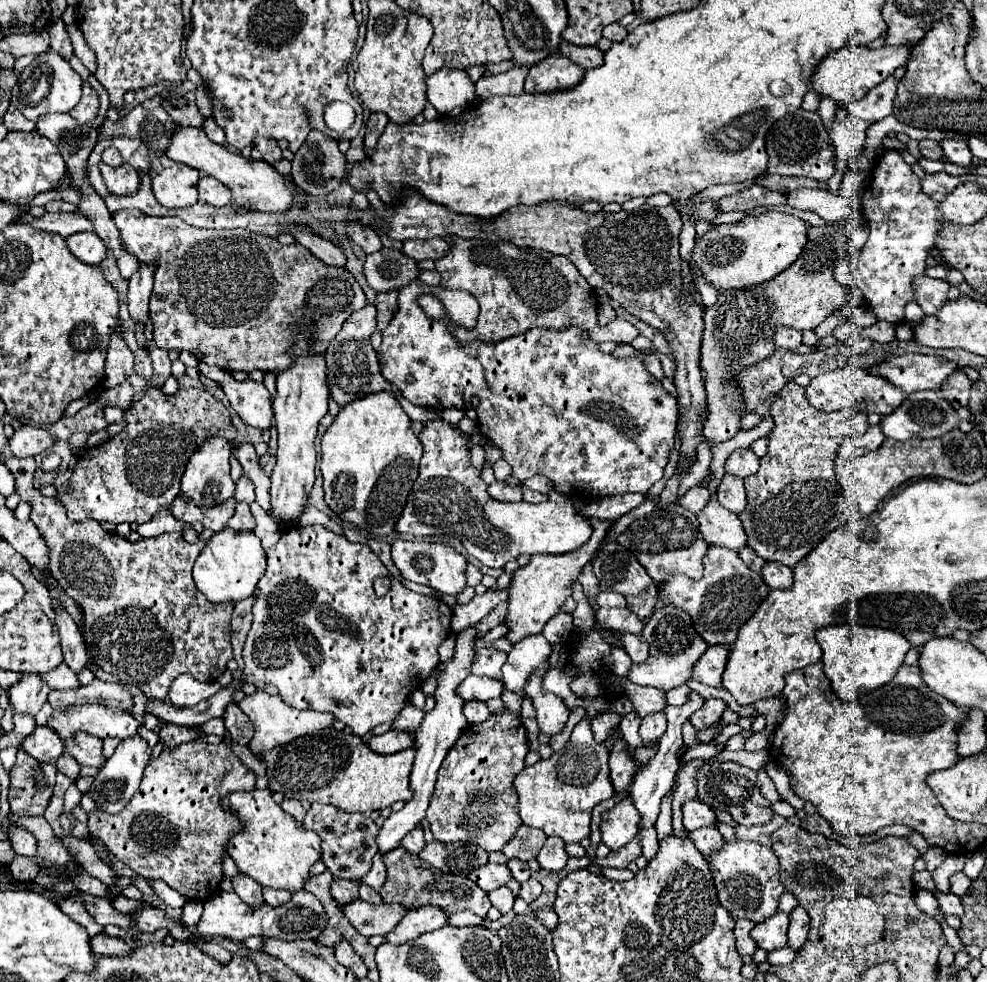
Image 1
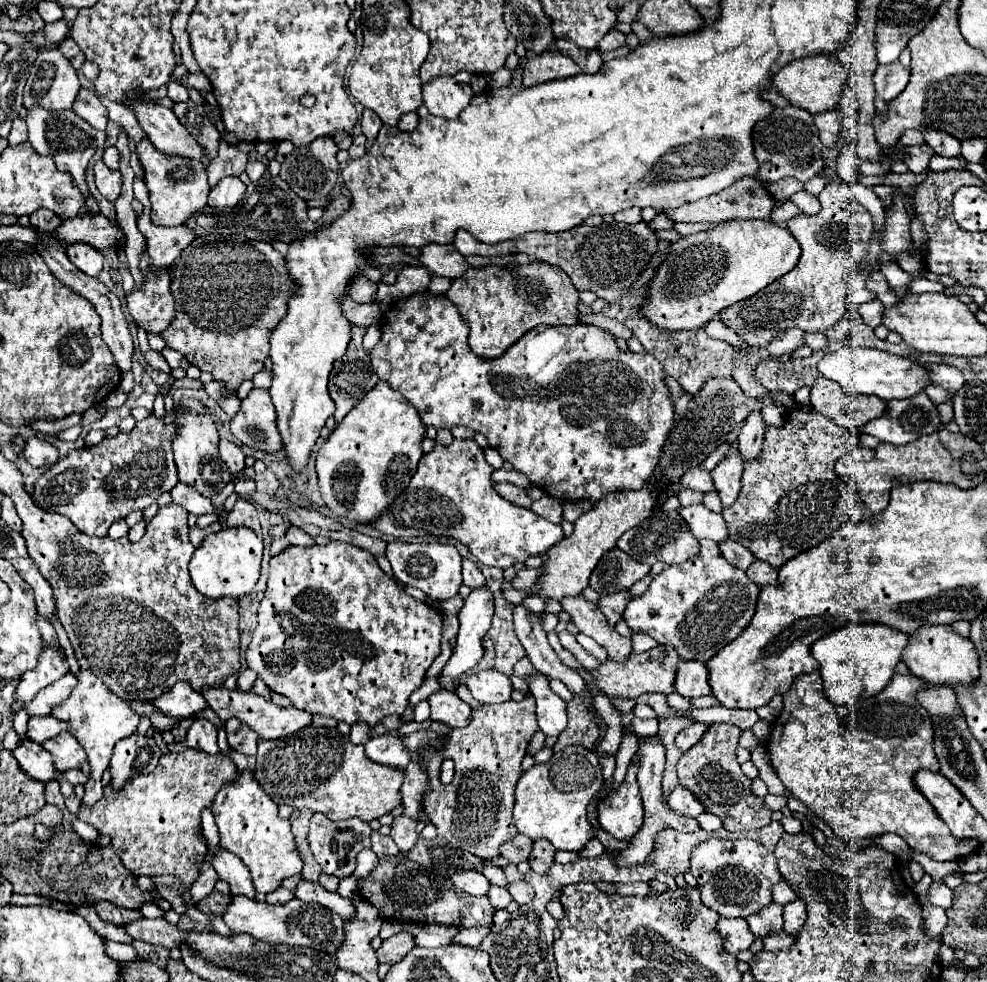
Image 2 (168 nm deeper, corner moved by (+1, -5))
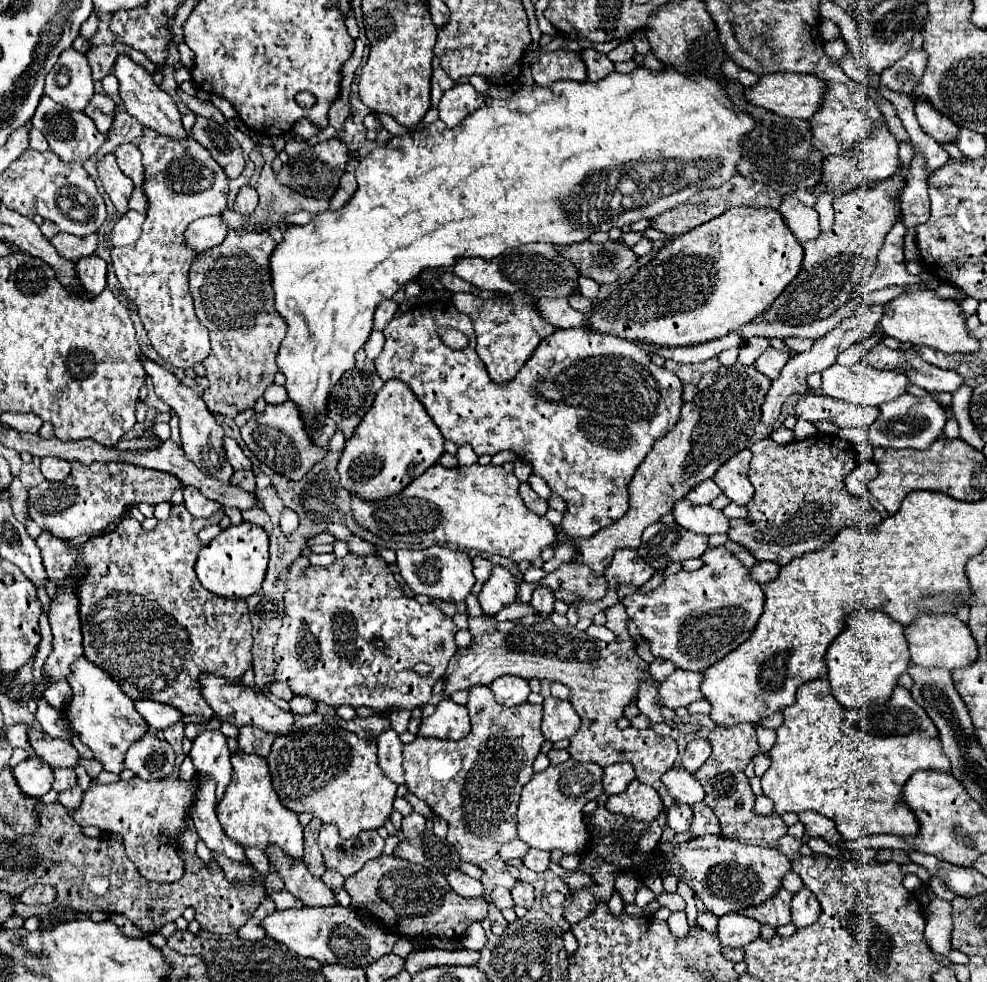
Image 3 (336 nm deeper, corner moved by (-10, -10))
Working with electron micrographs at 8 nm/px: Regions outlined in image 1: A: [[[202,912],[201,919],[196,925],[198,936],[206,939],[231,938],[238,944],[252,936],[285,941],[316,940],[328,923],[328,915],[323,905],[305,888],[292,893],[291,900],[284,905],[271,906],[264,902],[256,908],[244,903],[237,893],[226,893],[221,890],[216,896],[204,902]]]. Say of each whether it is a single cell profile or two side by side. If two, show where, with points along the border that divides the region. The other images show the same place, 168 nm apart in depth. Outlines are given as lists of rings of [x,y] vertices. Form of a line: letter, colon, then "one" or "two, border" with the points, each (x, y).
A: one

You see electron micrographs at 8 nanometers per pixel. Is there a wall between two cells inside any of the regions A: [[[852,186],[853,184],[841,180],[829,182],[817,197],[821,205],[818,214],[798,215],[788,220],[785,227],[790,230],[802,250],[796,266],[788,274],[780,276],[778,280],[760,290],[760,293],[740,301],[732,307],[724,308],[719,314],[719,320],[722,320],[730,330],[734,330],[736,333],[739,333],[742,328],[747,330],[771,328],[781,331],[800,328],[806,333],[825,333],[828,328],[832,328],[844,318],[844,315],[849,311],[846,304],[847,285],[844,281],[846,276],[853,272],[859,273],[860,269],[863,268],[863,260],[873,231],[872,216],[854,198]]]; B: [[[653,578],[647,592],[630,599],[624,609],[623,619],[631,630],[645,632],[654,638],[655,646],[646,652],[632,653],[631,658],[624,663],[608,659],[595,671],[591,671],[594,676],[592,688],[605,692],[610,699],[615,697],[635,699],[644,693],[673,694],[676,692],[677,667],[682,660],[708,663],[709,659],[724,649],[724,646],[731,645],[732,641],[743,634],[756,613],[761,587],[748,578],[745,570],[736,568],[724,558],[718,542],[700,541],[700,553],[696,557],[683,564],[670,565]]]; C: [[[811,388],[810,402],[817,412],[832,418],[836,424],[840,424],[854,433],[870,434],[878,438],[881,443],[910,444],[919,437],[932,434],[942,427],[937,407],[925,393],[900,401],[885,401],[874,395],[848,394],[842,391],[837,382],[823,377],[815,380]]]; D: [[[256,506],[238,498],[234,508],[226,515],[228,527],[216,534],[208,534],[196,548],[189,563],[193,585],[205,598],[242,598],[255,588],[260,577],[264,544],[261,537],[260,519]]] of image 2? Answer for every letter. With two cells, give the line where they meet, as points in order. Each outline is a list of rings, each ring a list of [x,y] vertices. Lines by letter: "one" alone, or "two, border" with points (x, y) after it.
A: one
B: two, border (656, 643), (670, 644), (682, 659)
C: two, border (887, 401), (885, 412), (868, 421), (860, 429), (861, 431)
D: two, border (228, 527), (242, 525), (260, 535)

